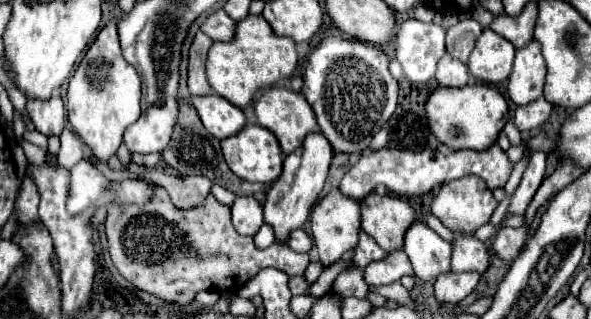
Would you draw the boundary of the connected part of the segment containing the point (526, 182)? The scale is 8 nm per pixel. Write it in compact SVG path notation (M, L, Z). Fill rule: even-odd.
M533 151L529 165L527 165L523 177L521 177L521 183L511 197L511 205L509 205L511 215L523 215L525 213L525 209L531 203L537 187L543 181L543 175L545 175L545 153Z

